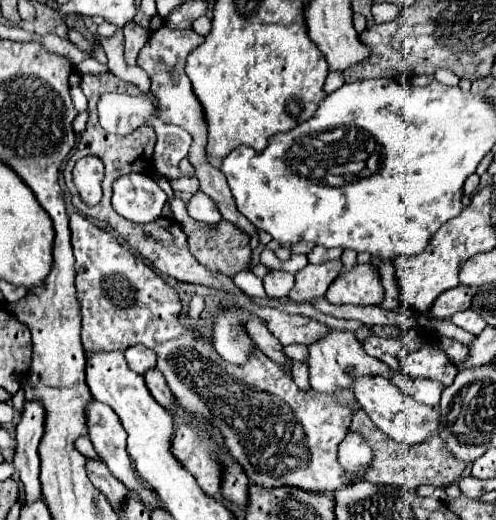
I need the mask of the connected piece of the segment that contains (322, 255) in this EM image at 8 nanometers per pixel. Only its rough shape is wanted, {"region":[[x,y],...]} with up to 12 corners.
{"region":[[315,246],[307,254],[311,264],[341,258],[343,248],[327,250]]}

